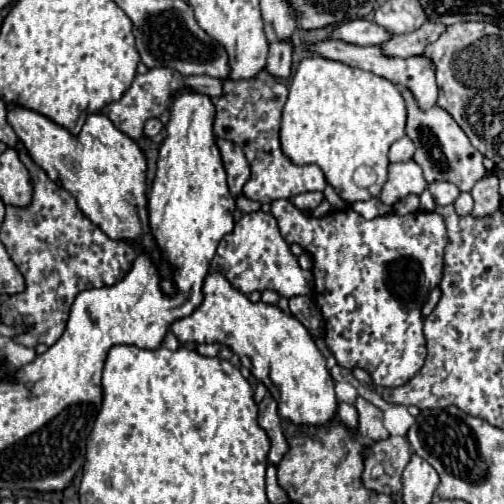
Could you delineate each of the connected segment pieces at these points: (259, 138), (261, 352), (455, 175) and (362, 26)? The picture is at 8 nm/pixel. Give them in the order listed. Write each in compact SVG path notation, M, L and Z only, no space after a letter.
M265 69L251 79L223 81L221 97L211 97L211 103L215 105L213 131L217 137L229 139L243 149L251 165L251 179L245 183L243 195L257 203L271 203L275 199L289 199L299 193L325 189L325 175L317 165L303 165L303 167L293 165L281 151L279 123L285 101L287 101L285 83L267 73Z
M211 271L203 285L203 303L197 307L189 317L175 321L171 325L171 331L177 335L181 343L221 343L227 345L233 353L239 355L241 363L271 391L271 395L277 399L279 415L283 419L293 421L295 425L309 425L309 427L323 427L329 425L335 419L337 413L337 397L333 391L333 377L329 375L329 369L325 367L325 357L317 349L313 337L309 331L293 319L293 315L283 313L277 305L265 305L263 301L251 303L245 295L241 295L237 289L229 287L229 281L223 275L217 275Z
M401 89L401 93L407 101L405 133L415 143L413 161L423 169L427 183L449 181L449 183L457 185L459 191L471 191L471 187L487 173L483 167L483 155L471 145L467 135L461 131L461 127L455 123L455 119L445 109L435 105L433 109L421 111L409 89Z
M353 19L347 23L335 25L329 37L343 43L351 43L351 45L381 45L391 35L383 27L377 27L377 23L373 21Z

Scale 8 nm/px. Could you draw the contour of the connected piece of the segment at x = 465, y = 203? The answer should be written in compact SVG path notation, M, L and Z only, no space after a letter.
M461 193L459 199L455 201L455 211L457 211L457 215L465 217L465 215L471 213L471 209L473 209L473 199L471 199L471 195L469 195L469 193Z

